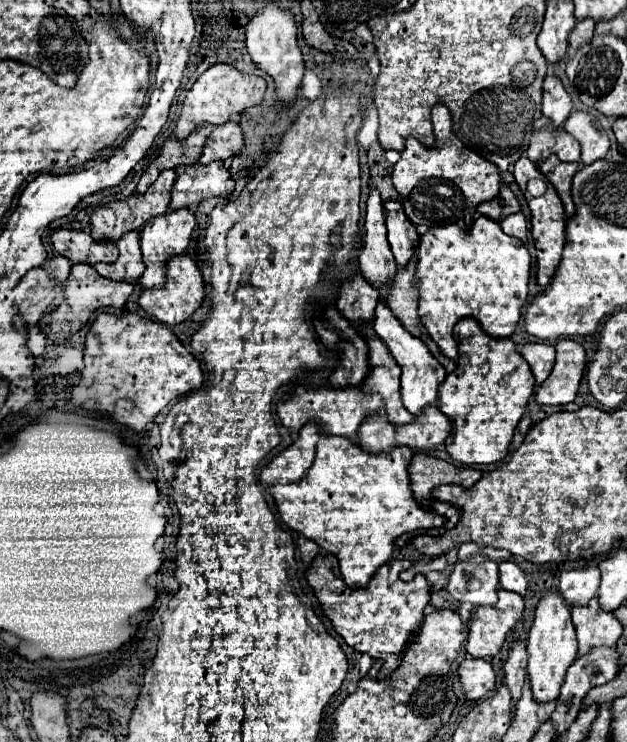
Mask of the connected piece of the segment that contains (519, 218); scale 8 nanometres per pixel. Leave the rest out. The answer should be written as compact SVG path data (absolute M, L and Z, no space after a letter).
M523 213L507 215L499 225L511 237L517 237L517 239L525 239L527 237L527 221L525 221Z

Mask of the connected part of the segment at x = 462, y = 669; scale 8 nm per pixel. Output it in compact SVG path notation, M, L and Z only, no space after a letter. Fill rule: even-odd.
M463 659L457 673L463 685L465 699L469 701L483 699L495 689L497 679L491 663L487 663L485 659Z

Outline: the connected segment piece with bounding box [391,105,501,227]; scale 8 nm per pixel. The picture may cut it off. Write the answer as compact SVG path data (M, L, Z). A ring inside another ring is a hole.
M435 105L431 117L433 125L441 125L441 133L437 133L435 145L425 147L417 139L409 137L405 149L401 151L401 159L393 167L391 177L395 189L403 199L407 219L413 225L439 227L451 225L467 213L475 213L479 203L491 201L499 193L501 177L495 165L491 165L471 149L463 147L461 141L457 141L457 137L451 131L451 125L447 125L447 119L451 119L447 107Z

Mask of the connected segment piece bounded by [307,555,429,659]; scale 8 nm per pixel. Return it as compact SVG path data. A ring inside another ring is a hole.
M317 555L307 569L307 583L319 599L319 605L337 635L341 635L349 647L359 653L367 653L373 659L401 655L413 635L417 635L417 629L423 621L423 609L429 603L429 585L425 577L415 575L413 581L405 583L399 579L397 569L387 563L375 571L375 577L371 577L363 589L349 589L337 569L327 569L323 573L325 575L321 579Z

